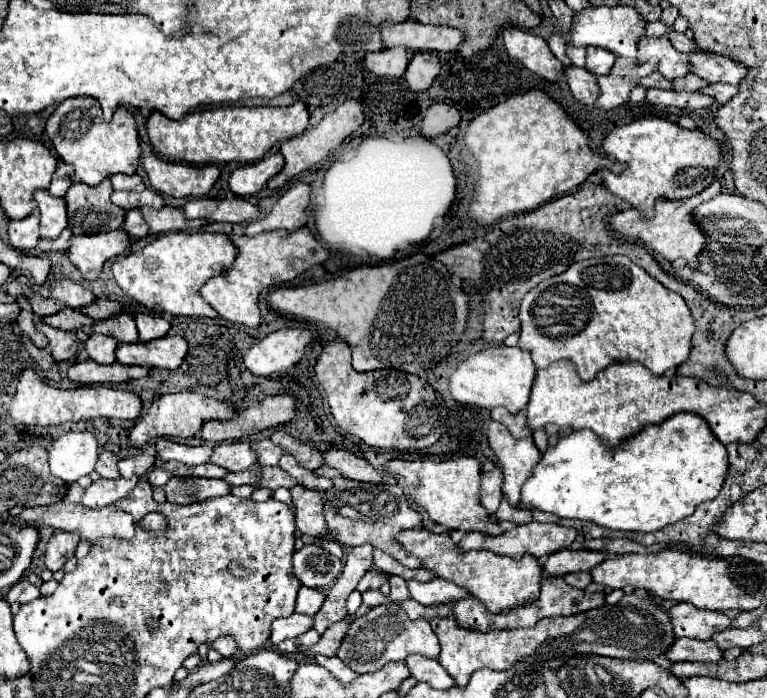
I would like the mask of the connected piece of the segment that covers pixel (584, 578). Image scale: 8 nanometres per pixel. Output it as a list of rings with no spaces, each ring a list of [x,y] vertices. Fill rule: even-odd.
[[[574,572],[574,574],[566,574],[564,580],[566,580],[566,584],[570,584],[574,588],[586,588],[592,582],[592,576],[590,576],[590,572]]]

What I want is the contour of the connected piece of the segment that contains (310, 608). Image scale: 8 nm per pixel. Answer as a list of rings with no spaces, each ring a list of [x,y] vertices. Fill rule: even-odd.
[[[302,586],[302,588],[300,588],[300,592],[298,592],[298,600],[296,600],[296,612],[314,616],[314,614],[322,608],[324,600],[326,600],[326,596],[324,596],[324,592],[322,592],[322,590]]]

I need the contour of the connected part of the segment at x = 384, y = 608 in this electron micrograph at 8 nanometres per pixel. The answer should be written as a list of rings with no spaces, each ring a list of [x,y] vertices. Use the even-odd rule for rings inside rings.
[[[380,604],[366,616],[354,620],[342,642],[338,658],[358,674],[376,672],[392,660],[404,660],[410,654],[422,654],[426,658],[438,658],[440,644],[426,618],[410,620],[398,604]]]

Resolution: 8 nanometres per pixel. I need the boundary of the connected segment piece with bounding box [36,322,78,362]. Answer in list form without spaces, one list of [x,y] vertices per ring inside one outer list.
[[[38,322],[36,328],[48,336],[48,348],[50,348],[50,354],[62,362],[62,360],[68,360],[76,354],[78,350],[78,330],[58,330],[58,328],[52,328],[44,322]]]

